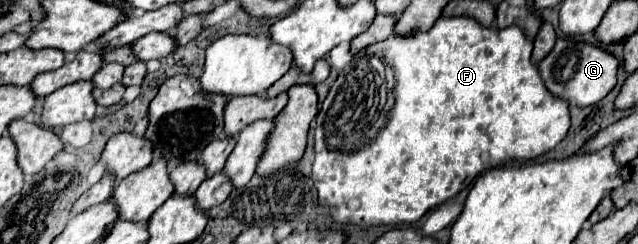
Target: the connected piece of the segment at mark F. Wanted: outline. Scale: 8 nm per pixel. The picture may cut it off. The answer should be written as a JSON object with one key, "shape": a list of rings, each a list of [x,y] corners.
{"shape":[[[442,16],[428,32],[416,32],[408,36],[396,34],[382,42],[366,46],[338,74],[316,116],[316,160],[312,166],[312,180],[318,190],[320,204],[338,210],[336,222],[350,220],[360,228],[380,226],[380,224],[414,224],[428,210],[454,198],[460,190],[472,184],[474,178],[484,170],[508,164],[512,160],[532,160],[552,150],[566,136],[570,128],[570,110],[568,110],[570,104],[566,104],[564,100],[556,100],[556,96],[550,96],[550,92],[546,92],[546,84],[542,84],[542,78],[538,76],[538,66],[530,60],[532,46],[534,42],[526,36],[526,32],[522,32],[522,28],[514,26],[486,28],[478,24],[478,20],[474,20],[472,16],[454,16],[454,18]]]}

